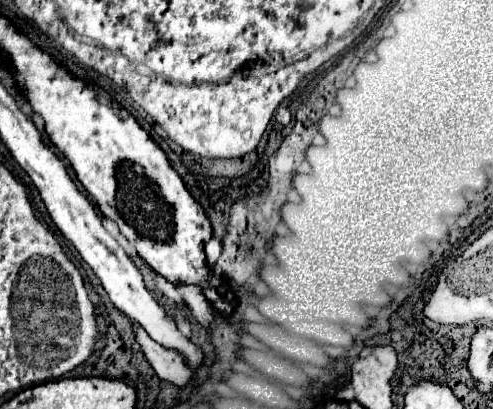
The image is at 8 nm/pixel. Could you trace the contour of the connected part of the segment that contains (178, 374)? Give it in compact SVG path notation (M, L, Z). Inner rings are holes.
M132 322L132 332L134 332L134 338L140 344L146 360L156 370L160 380L166 380L180 388L190 382L192 372L186 368L182 356L178 352L174 352L174 348L162 348L158 342L150 340L150 336L146 336L146 332L142 332L142 328L138 328L138 324L134 324L134 322Z

